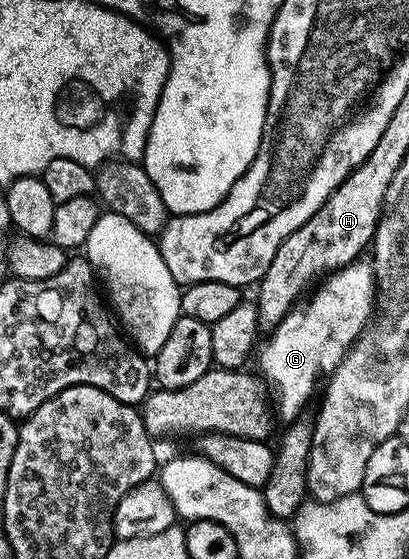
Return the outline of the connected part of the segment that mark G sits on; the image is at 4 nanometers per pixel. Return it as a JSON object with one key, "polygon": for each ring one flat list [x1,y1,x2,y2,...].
{"polygon":[[356,260,328,273,305,300,291,307,264,342,262,339,257,350,258,373,262,381,269,384,270,393,271,390,275,393,284,423,290,424,304,413,303,405,314,396,319,377,334,374,342,364,348,350,372,321,376,302,375,267,370,261]]}

